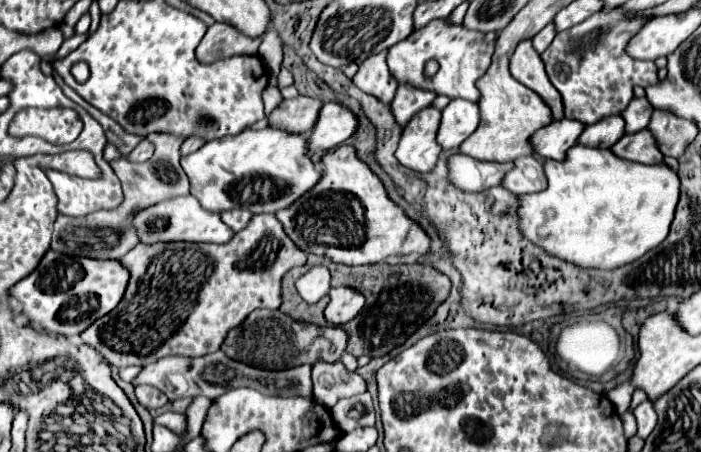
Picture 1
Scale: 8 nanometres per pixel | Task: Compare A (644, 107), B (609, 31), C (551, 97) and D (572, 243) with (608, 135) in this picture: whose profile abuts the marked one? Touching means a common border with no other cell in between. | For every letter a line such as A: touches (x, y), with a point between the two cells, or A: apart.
A: touches (624, 123)
B: touches (603, 117)
C: apart
D: touches (593, 146)

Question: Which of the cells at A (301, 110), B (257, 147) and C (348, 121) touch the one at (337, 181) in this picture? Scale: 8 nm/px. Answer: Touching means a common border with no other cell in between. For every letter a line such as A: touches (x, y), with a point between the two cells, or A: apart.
A: apart
B: touches (303, 194)
C: touches (337, 146)

